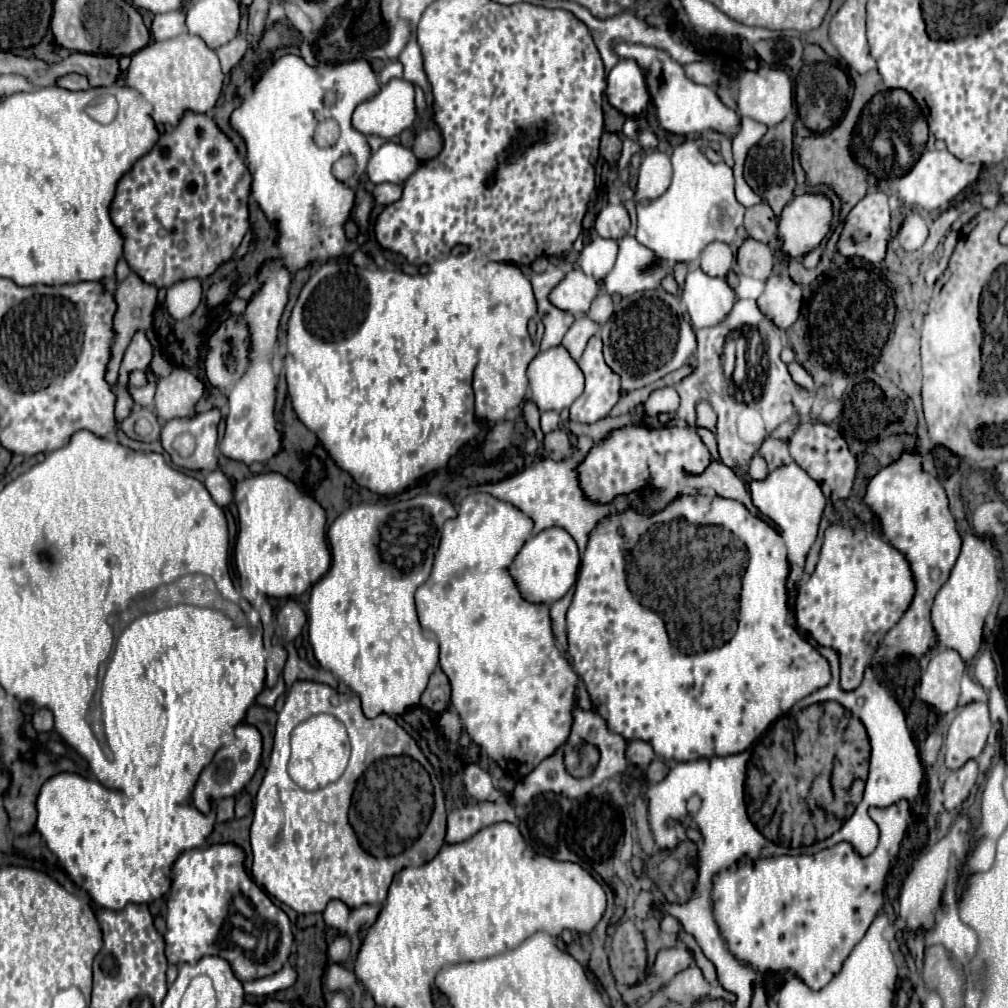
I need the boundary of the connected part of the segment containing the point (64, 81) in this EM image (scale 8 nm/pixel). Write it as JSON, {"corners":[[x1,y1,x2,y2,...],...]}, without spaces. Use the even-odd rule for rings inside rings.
{"corners":[[80,74,62,76,60,80,56,80,56,84,62,86,62,88,66,88,66,90,86,90,86,88,90,88,88,80,84,76,80,76]]}

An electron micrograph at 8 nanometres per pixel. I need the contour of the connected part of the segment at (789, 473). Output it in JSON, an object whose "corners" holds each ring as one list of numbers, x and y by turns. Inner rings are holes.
{"corners":[[792,462,788,466,780,466,772,470,764,480,752,480,750,488,752,488,754,506,782,530,782,538,790,550,790,562,804,566,806,554,816,540,818,524,826,504,820,486,798,464]]}

